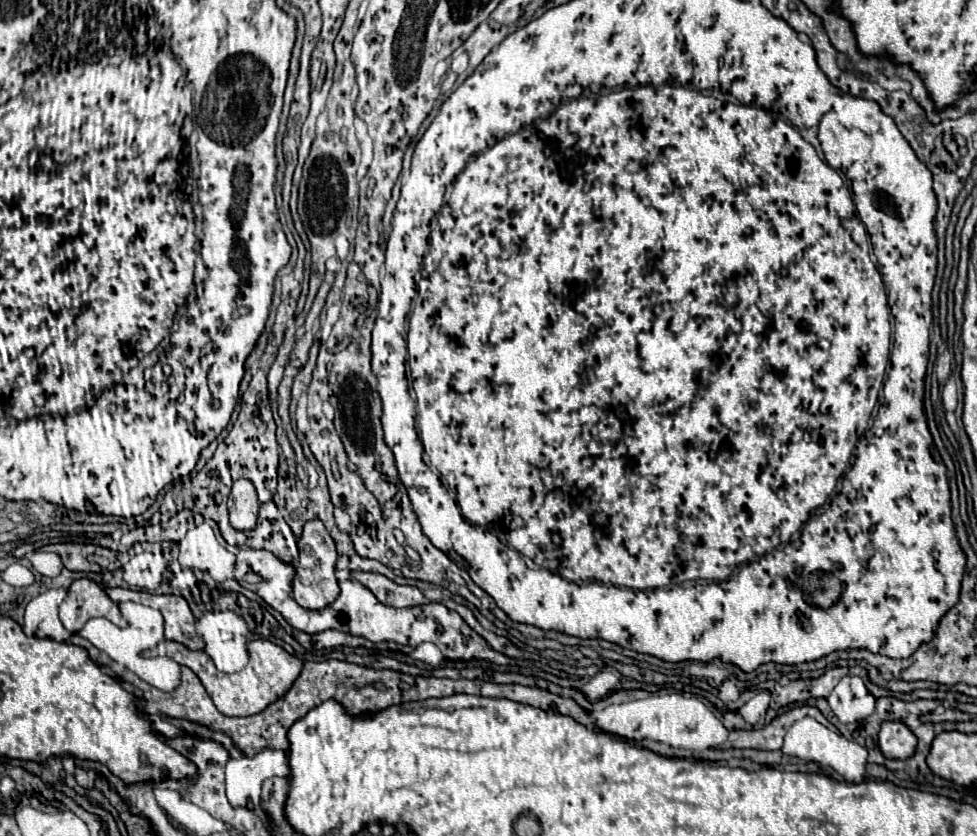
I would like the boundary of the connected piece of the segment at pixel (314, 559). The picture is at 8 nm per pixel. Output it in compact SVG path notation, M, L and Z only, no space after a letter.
M314 519L304 525L304 533L298 539L298 547L300 547L300 563L296 567L296 577L294 577L294 597L302 607L320 611L340 595L340 587L334 577L336 545L328 535L326 527L322 525L322 521Z

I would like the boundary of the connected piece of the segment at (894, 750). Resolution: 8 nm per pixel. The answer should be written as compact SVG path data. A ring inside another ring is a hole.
M884 721L878 733L886 759L908 759L916 751L916 735L902 721Z

